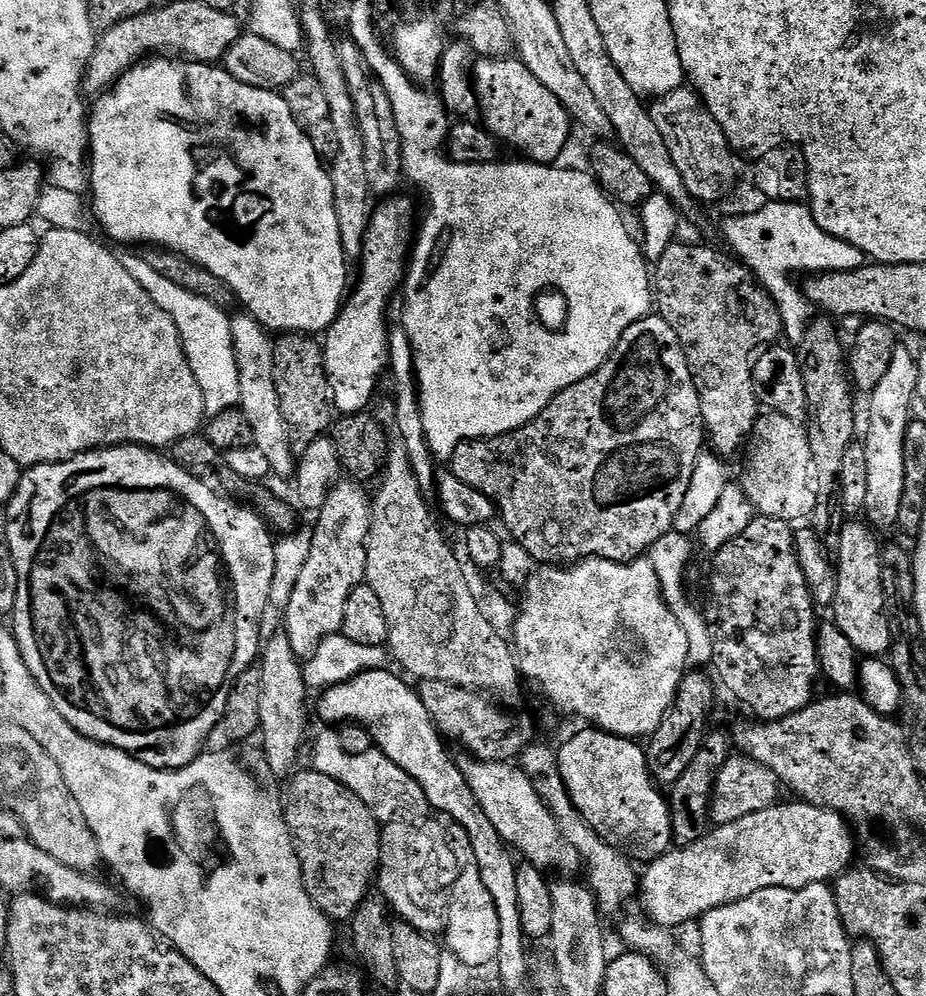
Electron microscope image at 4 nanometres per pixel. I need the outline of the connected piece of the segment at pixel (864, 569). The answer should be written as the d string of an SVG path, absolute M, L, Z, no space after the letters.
M863 521L846 523L838 540L836 553L836 586L835 600L830 612L842 634L853 643L860 655L876 658L891 651L892 635L890 634L887 615L887 600L882 586L881 543L876 542L875 531Z

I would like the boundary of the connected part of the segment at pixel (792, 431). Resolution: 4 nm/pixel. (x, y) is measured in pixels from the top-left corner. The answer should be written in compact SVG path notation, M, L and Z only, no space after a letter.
M766 412L757 417L748 440L744 450L748 462L746 472L740 479L740 485L753 509L759 515L789 522L798 522L796 520L800 518L807 519L814 513L817 502L814 462L809 448L807 429L799 421L786 418L785 415Z

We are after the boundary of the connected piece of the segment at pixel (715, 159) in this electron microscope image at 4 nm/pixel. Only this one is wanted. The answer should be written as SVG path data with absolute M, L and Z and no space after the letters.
M685 86L653 99L650 111L654 126L658 126L662 134L662 142L666 142L666 150L670 150L670 158L674 158L674 166L678 166L678 174L682 174L682 182L686 182L686 190L690 190L695 200L708 205L730 195L736 184L738 156L728 145L722 126L718 126L704 107L703 98L691 87Z

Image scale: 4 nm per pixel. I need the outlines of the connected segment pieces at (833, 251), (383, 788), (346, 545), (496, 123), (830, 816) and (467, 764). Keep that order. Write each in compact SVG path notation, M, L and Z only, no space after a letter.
M774 200L764 202L761 208L756 208L753 212L732 216L724 224L724 240L729 244L727 247L734 253L735 259L739 260L756 277L760 287L776 303L784 327L788 330L791 328L803 329L810 320L810 315L808 316L808 312L810 313L809 302L803 294L801 285L792 281L792 275L795 272L804 272L803 274L852 272L856 268L863 268L866 263L866 257L862 250L850 246L850 242L844 242L842 238L834 238L834 234L826 234L826 230L822 230L822 226L818 226L818 222L814 222L811 207L804 202L784 204L780 200Z
M331 731L324 732L312 744L311 767L334 778L347 790L353 791L369 807L381 825L388 823L418 823L427 821L430 816L428 799L422 794L422 788L406 770L398 770L386 754L370 751L366 754L346 754Z
M351 478L341 479L332 485L325 504L319 508L316 526L312 531L312 545L306 562L297 577L288 603L284 606L283 631L290 640L292 650L299 658L311 656L328 636L341 633L342 618L345 617L346 601L353 590L366 578L366 538L372 521L372 496L363 483Z
M481 57L473 63L471 81L482 123L497 140L516 146L533 163L555 163L568 142L571 116L521 60L510 57Z
M803 802L784 803L771 804L766 810L758 810L758 814L746 814L746 818L738 818L738 822L713 827L698 842L685 848L673 847L651 861L638 880L638 904L644 907L643 915L659 928L676 930L679 924L699 921L710 910L750 898L750 894L758 894L758 890L828 884L848 871L853 863L849 821L829 808Z
M467 759L459 761L462 774L466 778L466 782L470 782L470 790L474 790L474 798L478 798L478 806L482 806L482 810L486 810L486 818L490 818L490 822L494 822L494 830L498 830L498 834L508 843L509 848L515 850L521 857L524 855L523 859L527 863L534 864L541 870L556 867L560 874L572 874L575 868L581 867L580 855L564 841L564 836L558 830L558 822L552 817L550 810L534 790L528 775L521 772L519 767L512 762Z

